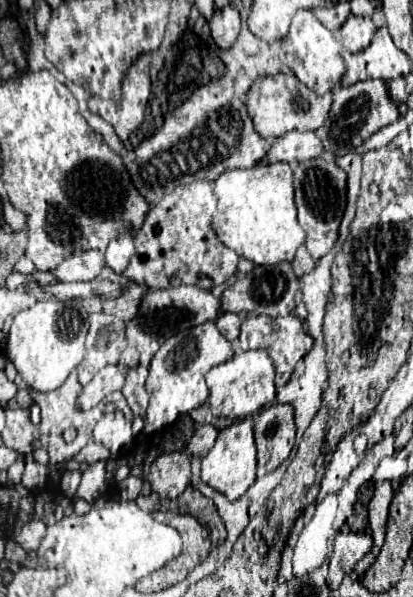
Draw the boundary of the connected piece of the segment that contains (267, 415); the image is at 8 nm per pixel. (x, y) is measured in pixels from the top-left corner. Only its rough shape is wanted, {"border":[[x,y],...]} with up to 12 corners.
{"border":[[291,405],[253,421],[257,463],[277,469],[295,445]]}

